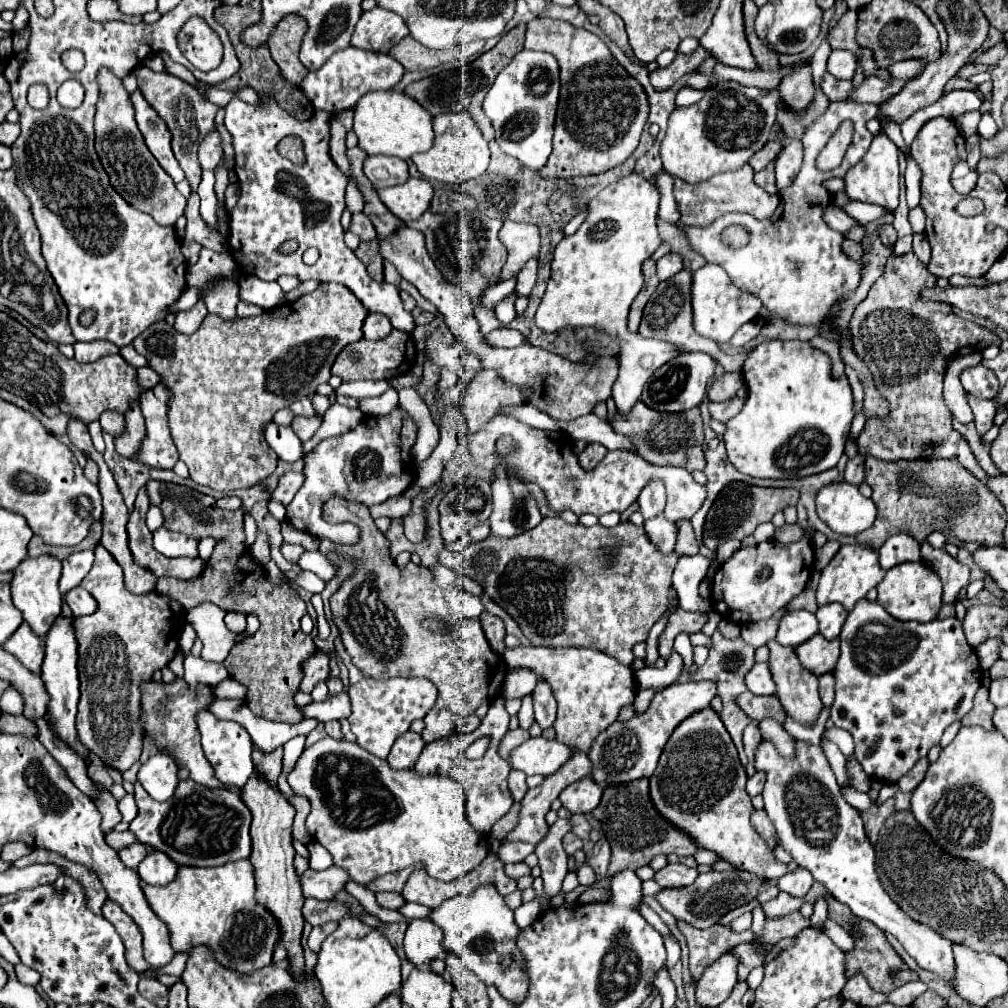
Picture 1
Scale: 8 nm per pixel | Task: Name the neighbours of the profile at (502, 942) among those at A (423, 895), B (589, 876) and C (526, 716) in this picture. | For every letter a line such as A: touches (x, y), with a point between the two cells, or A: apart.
A: touches (438, 906)
B: apart
C: apart

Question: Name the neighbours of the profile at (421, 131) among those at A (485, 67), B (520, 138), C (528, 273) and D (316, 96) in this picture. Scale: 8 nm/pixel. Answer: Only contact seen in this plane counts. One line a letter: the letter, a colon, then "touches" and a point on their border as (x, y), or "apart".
A: touches (418, 103)
B: apart
C: apart
D: touches (371, 91)

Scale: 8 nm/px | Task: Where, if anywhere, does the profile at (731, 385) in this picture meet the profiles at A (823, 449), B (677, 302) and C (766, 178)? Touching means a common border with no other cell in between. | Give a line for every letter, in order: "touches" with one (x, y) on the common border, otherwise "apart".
A: touches (743, 378)
B: touches (733, 371)
C: apart

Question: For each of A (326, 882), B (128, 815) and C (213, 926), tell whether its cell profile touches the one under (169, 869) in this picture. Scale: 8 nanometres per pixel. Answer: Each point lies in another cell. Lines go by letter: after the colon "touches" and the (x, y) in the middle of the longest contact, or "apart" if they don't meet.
A: apart
B: apart
C: touches (167, 884)

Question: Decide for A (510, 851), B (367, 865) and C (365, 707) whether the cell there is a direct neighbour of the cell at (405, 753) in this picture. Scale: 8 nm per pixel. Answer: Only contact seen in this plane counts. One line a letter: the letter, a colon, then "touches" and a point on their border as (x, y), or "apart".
A: apart
B: touches (396, 769)
C: touches (394, 742)

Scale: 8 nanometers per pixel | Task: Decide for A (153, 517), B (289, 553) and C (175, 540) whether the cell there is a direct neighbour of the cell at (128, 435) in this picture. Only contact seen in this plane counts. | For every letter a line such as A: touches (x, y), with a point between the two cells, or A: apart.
A: apart
B: apart
C: apart

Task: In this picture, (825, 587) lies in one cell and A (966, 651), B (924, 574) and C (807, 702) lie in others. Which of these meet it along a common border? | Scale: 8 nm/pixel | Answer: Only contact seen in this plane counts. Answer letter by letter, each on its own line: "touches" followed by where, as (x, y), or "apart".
A: touches (856, 603)
B: touches (881, 579)
C: apart

